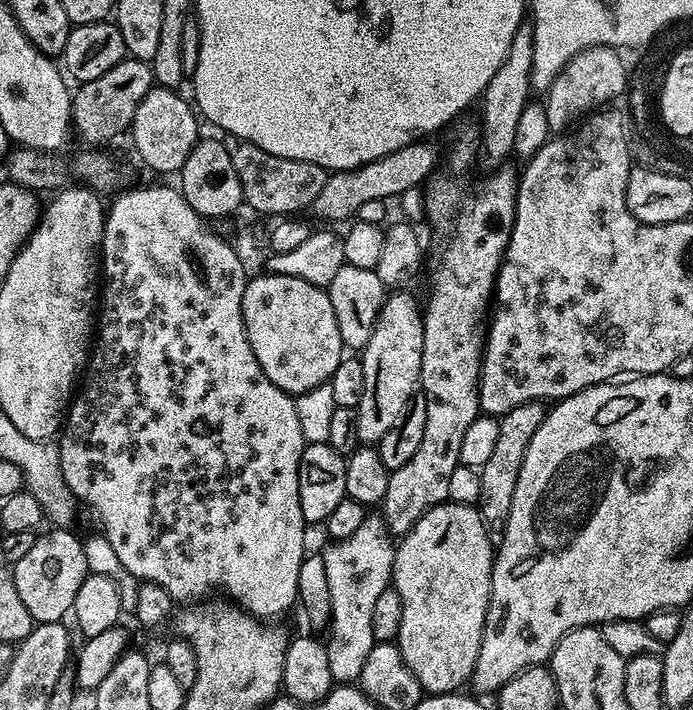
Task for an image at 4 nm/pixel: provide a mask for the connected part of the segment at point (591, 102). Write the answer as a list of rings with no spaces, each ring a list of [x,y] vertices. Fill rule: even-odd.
[[[584,48],[569,58],[562,71],[546,90],[546,116],[552,132],[559,134],[575,125],[585,114],[599,109],[607,100],[620,96],[630,84],[630,72],[624,69],[624,60],[614,48]]]

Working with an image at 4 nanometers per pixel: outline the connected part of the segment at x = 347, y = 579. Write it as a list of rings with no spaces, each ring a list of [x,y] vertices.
[[[365,515],[362,526],[354,530],[341,540],[333,539],[332,545],[322,552],[326,562],[326,582],[330,582],[330,600],[332,602],[332,644],[327,645],[330,658],[330,674],[333,681],[340,686],[352,686],[357,683],[362,674],[362,666],[366,666],[366,657],[370,650],[377,644],[374,638],[374,626],[370,626],[370,617],[374,614],[374,605],[382,594],[392,584],[392,567],[396,557],[396,544],[391,532],[388,531],[388,523],[383,515]]]

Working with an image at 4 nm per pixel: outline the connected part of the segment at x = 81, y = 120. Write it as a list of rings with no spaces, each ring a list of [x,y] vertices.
[[[125,58],[118,62],[102,78],[85,80],[75,89],[72,96],[72,110],[70,124],[84,140],[89,140],[89,145],[104,146],[107,140],[115,138],[119,132],[127,133],[132,126],[132,119],[146,94],[154,86],[151,67],[143,60]]]

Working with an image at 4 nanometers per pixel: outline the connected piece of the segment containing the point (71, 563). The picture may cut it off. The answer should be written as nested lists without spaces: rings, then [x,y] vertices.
[[[64,526],[53,527],[50,531],[53,532],[45,536],[37,535],[34,546],[12,568],[18,594],[22,594],[22,600],[36,624],[61,623],[65,619],[63,616],[73,611],[79,587],[90,575],[84,553],[85,541],[68,532],[72,530]]]

